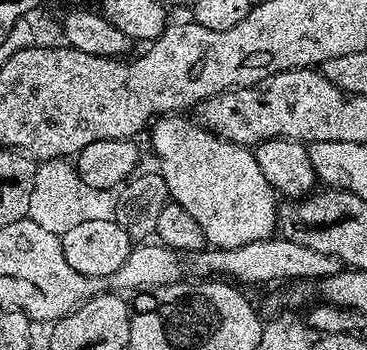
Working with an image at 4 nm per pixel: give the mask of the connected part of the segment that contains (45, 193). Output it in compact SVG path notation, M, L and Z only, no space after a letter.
M65 158L43 161L38 165L34 176L30 219L58 236L89 220L115 221L116 207L122 189L123 184L112 188L88 187L80 179L77 168Z

